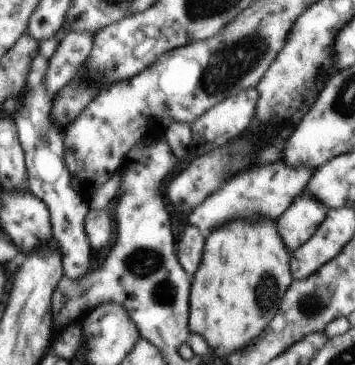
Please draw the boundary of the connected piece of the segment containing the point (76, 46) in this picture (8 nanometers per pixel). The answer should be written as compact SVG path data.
M65 31L59 39L58 47L49 59L44 85L48 96L53 98L68 82L70 77L75 77L79 68L86 62L92 51L94 36L89 33L76 33Z

